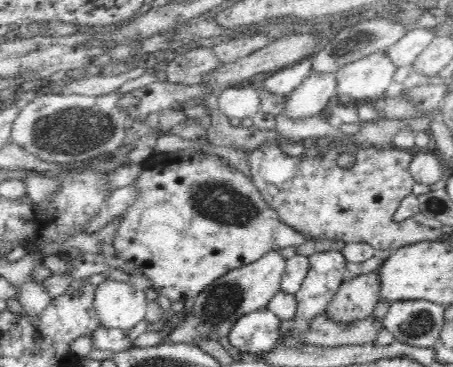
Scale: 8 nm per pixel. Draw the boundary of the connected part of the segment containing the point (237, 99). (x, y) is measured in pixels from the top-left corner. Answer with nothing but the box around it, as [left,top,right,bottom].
[218,84,261,121]

